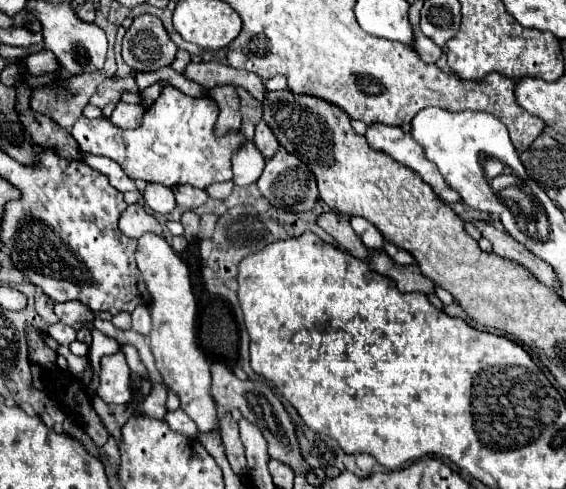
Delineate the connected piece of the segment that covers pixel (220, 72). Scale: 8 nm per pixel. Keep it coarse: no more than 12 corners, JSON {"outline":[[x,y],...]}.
{"outline":[[219,62],[189,64],[185,76],[203,88],[233,84],[261,104],[263,80]]}

